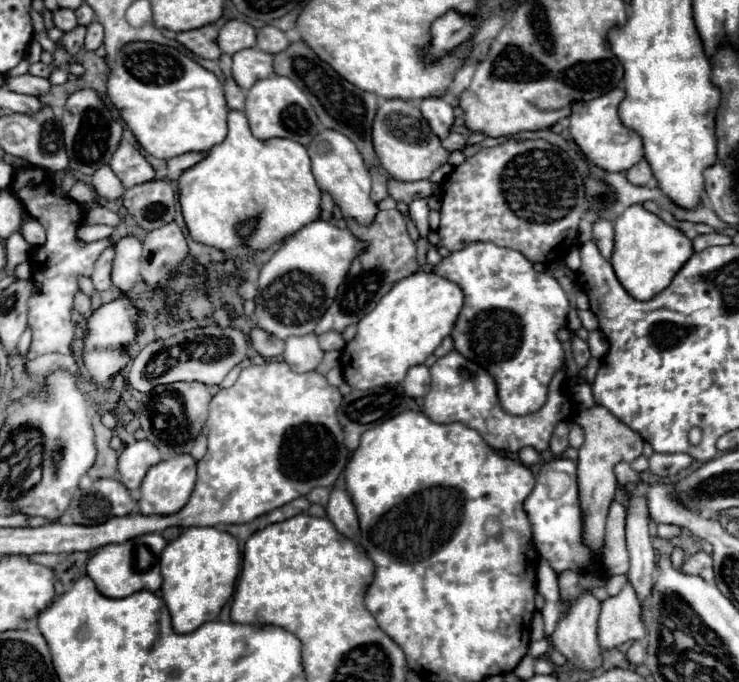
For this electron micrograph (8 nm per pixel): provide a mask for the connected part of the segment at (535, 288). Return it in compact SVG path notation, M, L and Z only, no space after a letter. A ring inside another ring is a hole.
M472 242L466 248L442 258L442 262L432 268L432 272L458 284L464 292L464 306L450 334L454 340L454 350L480 364L496 380L498 400L508 414L524 416L542 408L552 376L564 364L562 344L556 334L566 324L570 302L558 280L544 272L536 272L534 264L520 252L500 248L492 242Z

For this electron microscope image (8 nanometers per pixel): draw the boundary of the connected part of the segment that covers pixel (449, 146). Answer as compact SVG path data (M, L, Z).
M450 132L444 140L442 140L442 148L446 148L448 152L454 152L454 150L462 150L464 148L464 142L466 138L458 132Z

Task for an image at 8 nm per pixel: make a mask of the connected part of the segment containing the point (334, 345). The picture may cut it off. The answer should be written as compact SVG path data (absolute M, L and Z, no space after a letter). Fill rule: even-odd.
M326 332L326 334L318 336L318 342L320 342L320 348L324 352L340 350L344 346L344 340L342 340L342 334L340 332Z

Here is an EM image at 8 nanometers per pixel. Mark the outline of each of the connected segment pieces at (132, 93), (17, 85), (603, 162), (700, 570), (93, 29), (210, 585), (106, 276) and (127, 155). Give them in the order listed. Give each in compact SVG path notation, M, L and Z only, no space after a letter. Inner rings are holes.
M132 42L126 44L108 74L108 98L120 110L124 122L134 132L140 146L154 158L174 158L186 152L208 152L212 146L226 138L226 116L228 106L224 100L224 90L220 80L192 58L184 56L176 48L152 44L152 42Z
M20 74L20 76L12 76L6 78L6 88L18 94L30 94L30 96L42 96L50 90L50 82L46 78L40 76L32 76L32 74Z
M614 88L590 102L574 102L570 114L570 136L580 146L584 156L606 172L626 172L644 158L642 140L636 132L622 126L618 118L618 104L624 98L622 88Z
M698 552L694 554L688 562L682 564L684 572L686 574L696 574L696 576L702 576L706 582L712 582L714 578L714 572L712 572L712 558L704 552Z
M94 20L88 30L86 30L86 40L84 40L84 48L86 50L96 50L104 40L104 28Z
M184 528L182 534L168 542L160 554L162 598L170 610L174 630L188 634L204 622L216 620L222 606L234 592L234 582L240 572L240 550L232 534L208 528Z
M114 246L106 248L96 262L96 268L94 268L94 274L92 274L92 282L94 282L96 290L108 290L112 286L112 282L110 282L112 260L114 260Z
M122 140L112 154L110 168L120 178L124 188L132 188L136 184L144 184L148 180L154 180L156 172L150 166L150 162L140 154L138 148L134 148L130 142Z

